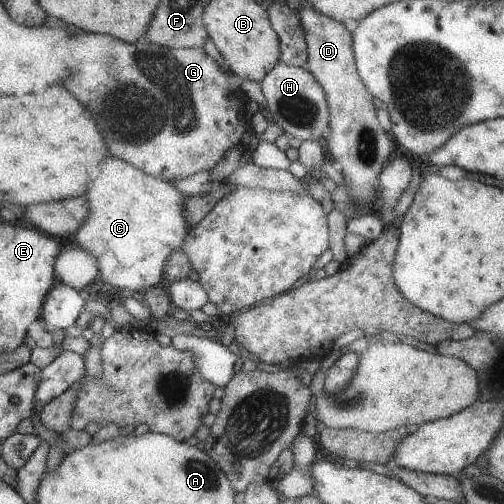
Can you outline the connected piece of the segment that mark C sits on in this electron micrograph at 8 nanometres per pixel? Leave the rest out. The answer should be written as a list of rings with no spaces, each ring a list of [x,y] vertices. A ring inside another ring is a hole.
[[[108,155],[99,162],[99,176],[91,184],[87,182],[87,191],[83,196],[88,212],[87,218],[75,232],[75,246],[95,258],[99,280],[123,294],[137,296],[142,290],[162,283],[163,260],[173,250],[181,249],[187,230],[187,222],[182,214],[185,197],[175,190],[173,183],[166,182],[159,176],[148,176],[135,166]]]

